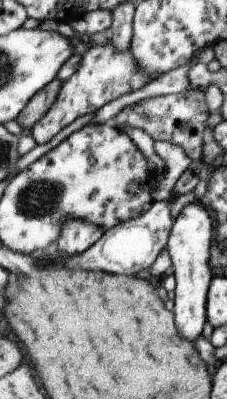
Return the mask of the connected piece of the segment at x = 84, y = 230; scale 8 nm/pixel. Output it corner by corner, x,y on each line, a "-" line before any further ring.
66,219
62,224
57,248
65,256
85,252
93,242
101,238
102,229
82,220

